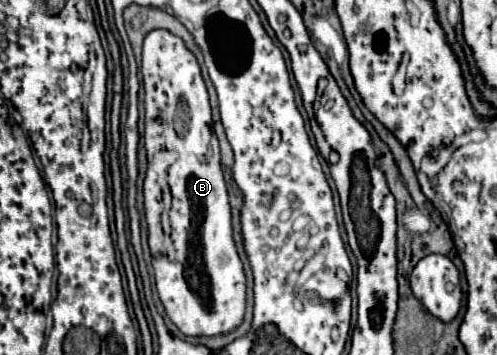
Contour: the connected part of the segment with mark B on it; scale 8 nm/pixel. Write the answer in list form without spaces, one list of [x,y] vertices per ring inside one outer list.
[[[152,30],[144,38],[142,50],[142,84],[144,84],[144,146],[152,156],[160,148],[172,148],[178,152],[178,160],[166,170],[166,182],[172,196],[170,218],[170,246],[164,244],[164,228],[160,222],[164,210],[162,190],[144,190],[144,216],[148,224],[148,246],[152,254],[152,268],[156,290],[168,318],[186,336],[216,336],[234,330],[246,310],[246,276],[232,240],[232,214],[228,204],[226,182],[220,168],[220,148],[216,134],[212,132],[212,114],[206,84],[200,74],[200,66],[184,42],[166,30]]]

